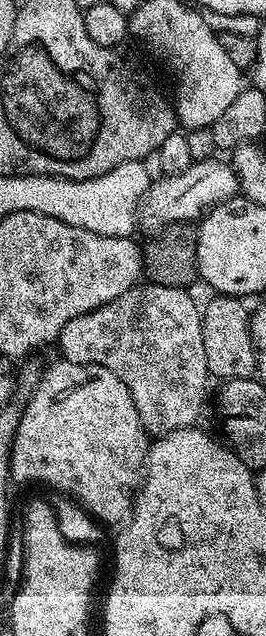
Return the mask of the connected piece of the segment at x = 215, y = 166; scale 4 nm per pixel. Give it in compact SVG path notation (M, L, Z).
M217 158L198 160L185 172L177 176L162 175L160 179L150 183L147 199L139 208L144 223L146 220L154 230L189 220L200 221L209 209L223 200L234 199L239 192L236 173L228 163L220 164Z

